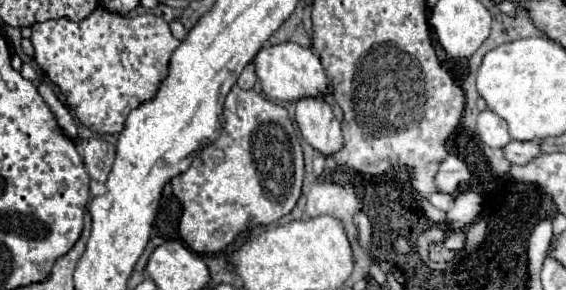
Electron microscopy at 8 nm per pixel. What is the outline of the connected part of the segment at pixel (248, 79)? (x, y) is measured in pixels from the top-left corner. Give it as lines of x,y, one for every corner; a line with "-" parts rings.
248,64
244,68
244,72
238,76
238,86
244,88
244,90
250,90
256,82
256,72
254,72
254,64

